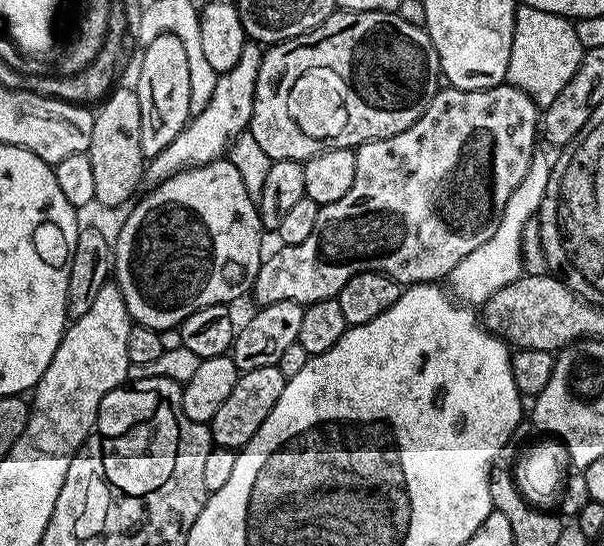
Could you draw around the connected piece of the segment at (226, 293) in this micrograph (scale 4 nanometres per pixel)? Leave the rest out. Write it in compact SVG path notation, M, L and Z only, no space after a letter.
M218 160L208 162L205 166L192 166L189 170L181 170L178 174L172 174L167 180L156 183L150 190L153 191L146 198L138 197L132 203L133 211L126 216L125 223L118 228L117 239L114 237L111 242L111 278L117 283L130 319L138 326L168 332L172 326L173 329L180 327L184 318L203 308L233 304L236 298L241 298L244 294L246 297L252 291L253 281L263 261L263 253L261 254L263 227L261 218L257 214L255 200L247 192L243 179L239 177L239 172L235 169L235 164L228 160Z

